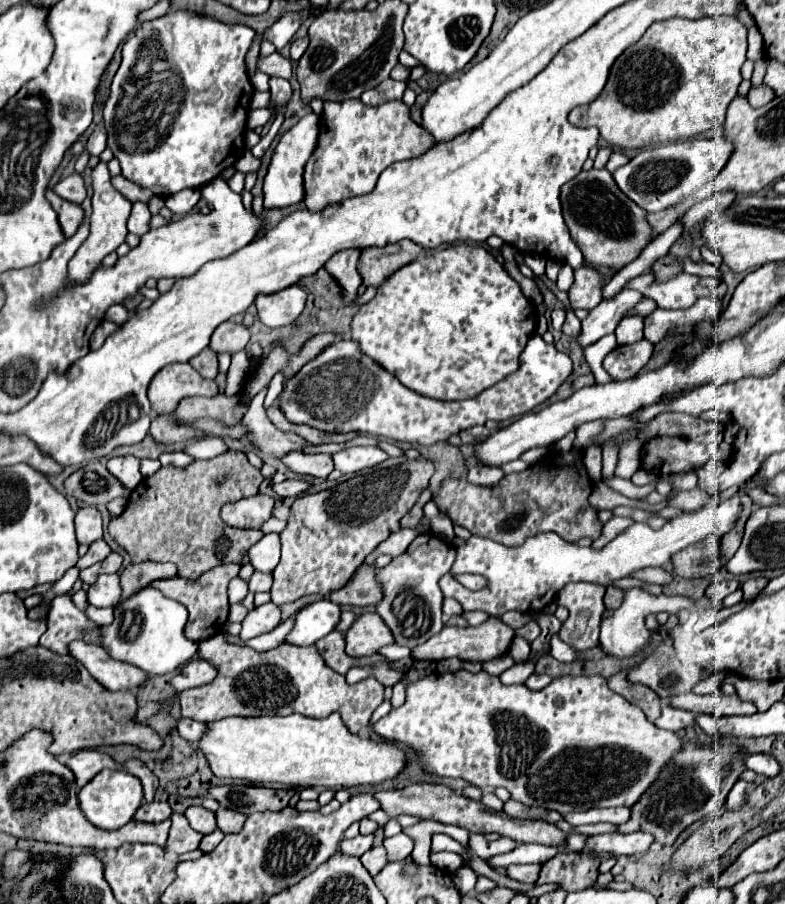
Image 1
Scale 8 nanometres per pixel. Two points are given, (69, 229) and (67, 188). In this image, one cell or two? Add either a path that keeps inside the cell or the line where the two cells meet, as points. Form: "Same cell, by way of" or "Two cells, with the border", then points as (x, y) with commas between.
Two cells, with the border (53, 189), (55, 191), (55, 194), (58, 194), (62, 199), (81, 205)

